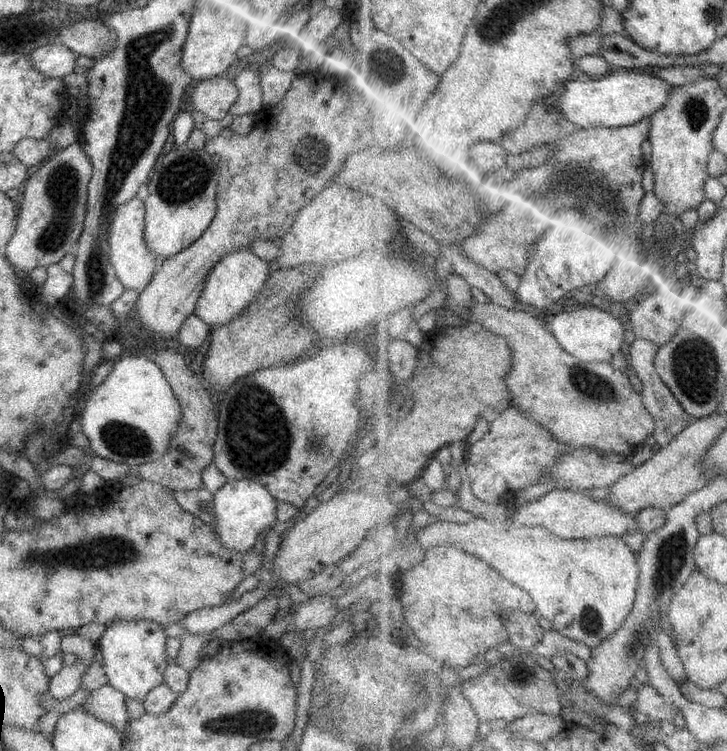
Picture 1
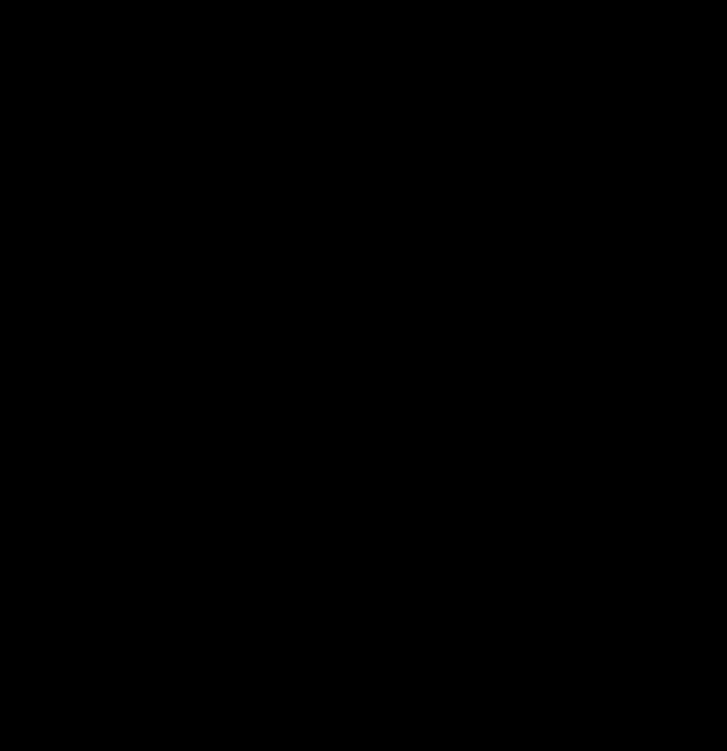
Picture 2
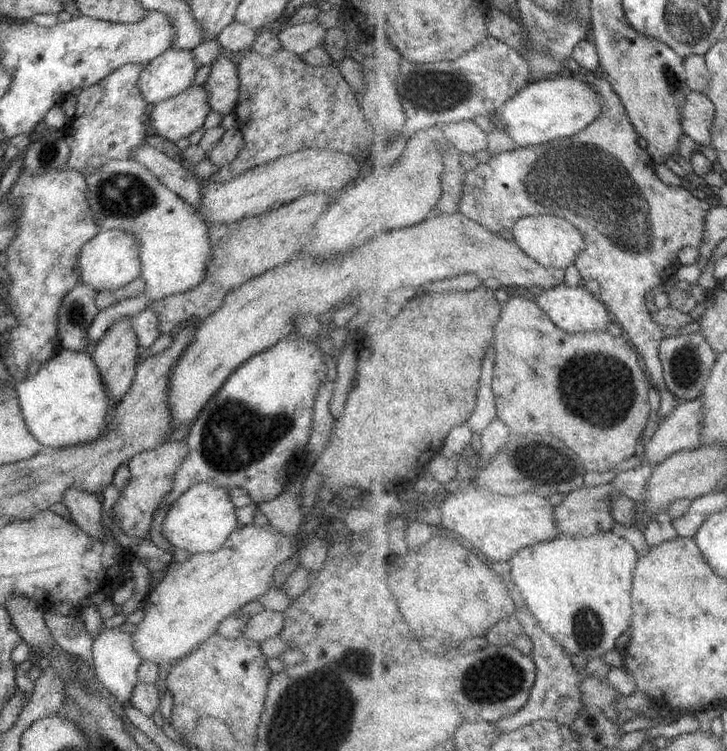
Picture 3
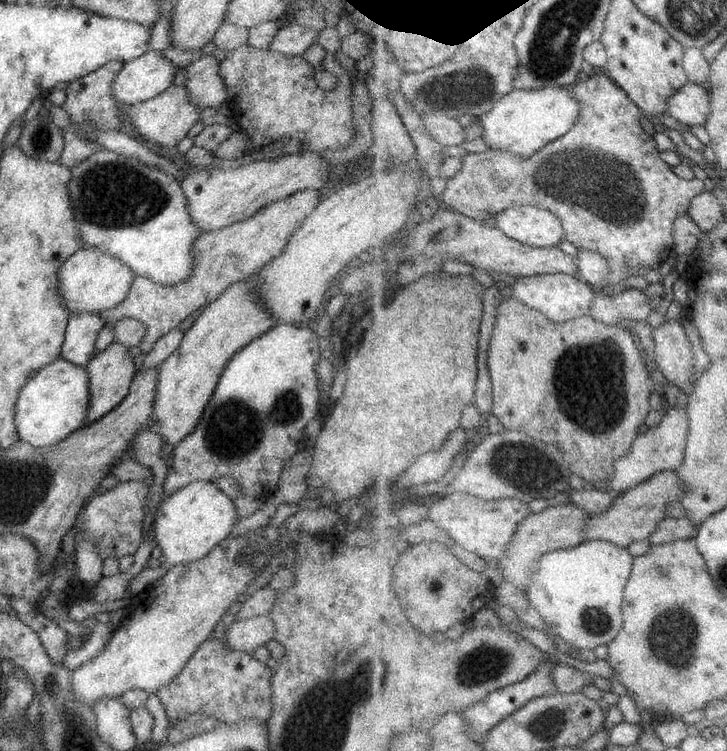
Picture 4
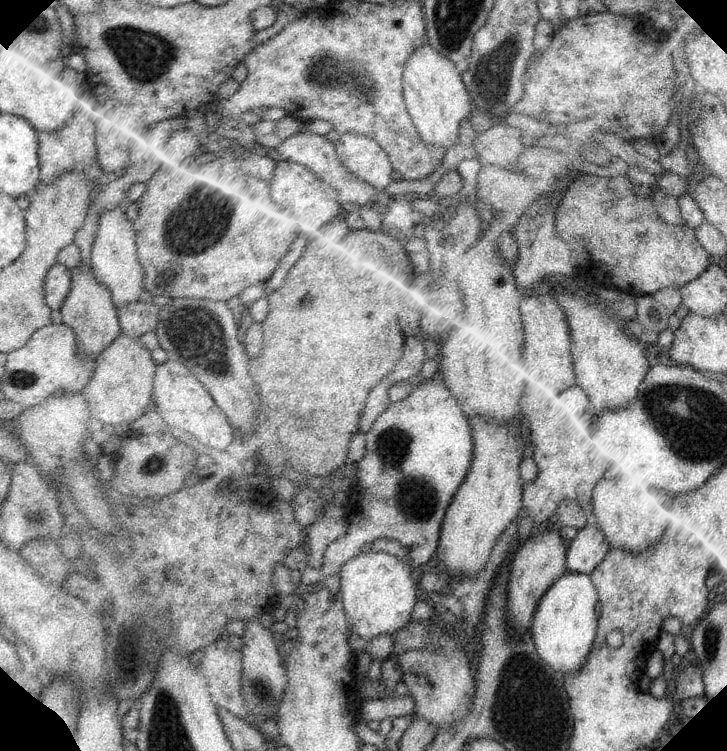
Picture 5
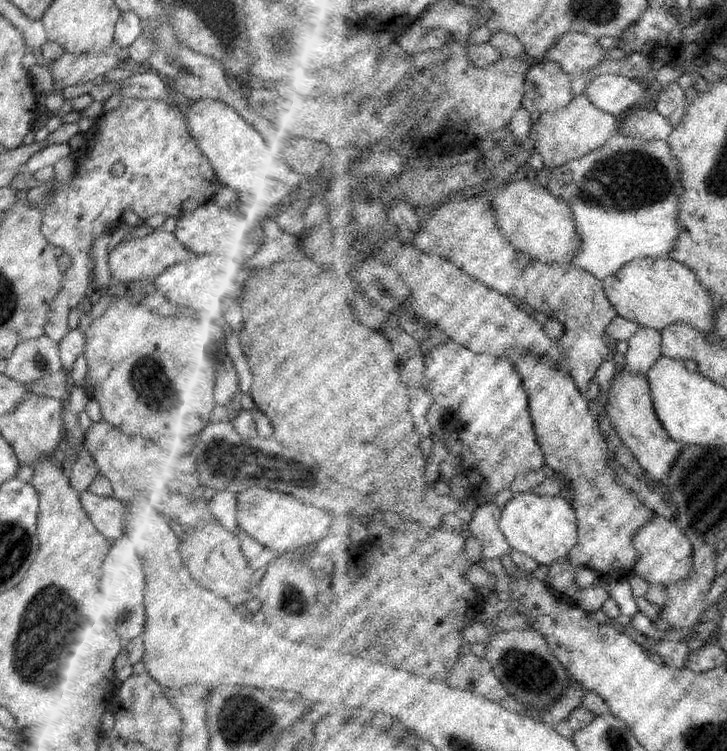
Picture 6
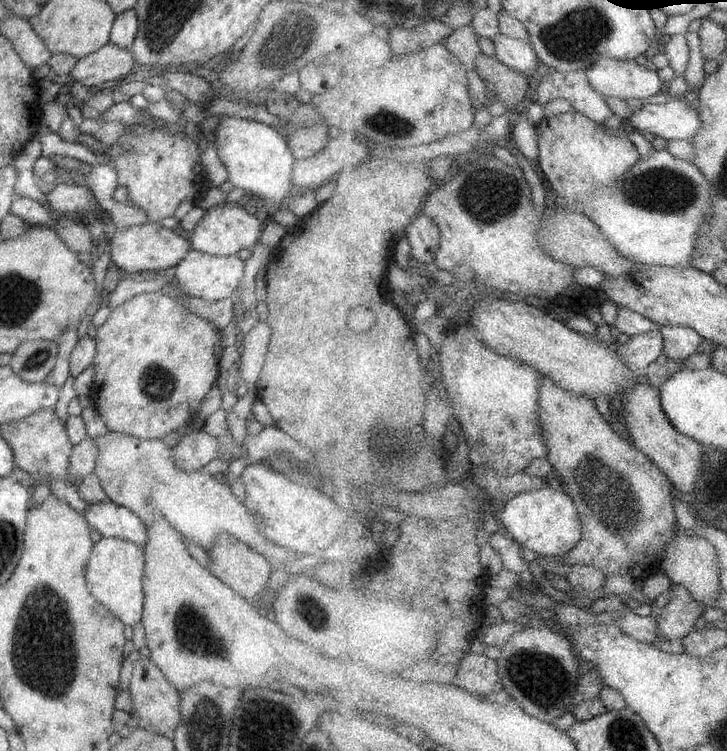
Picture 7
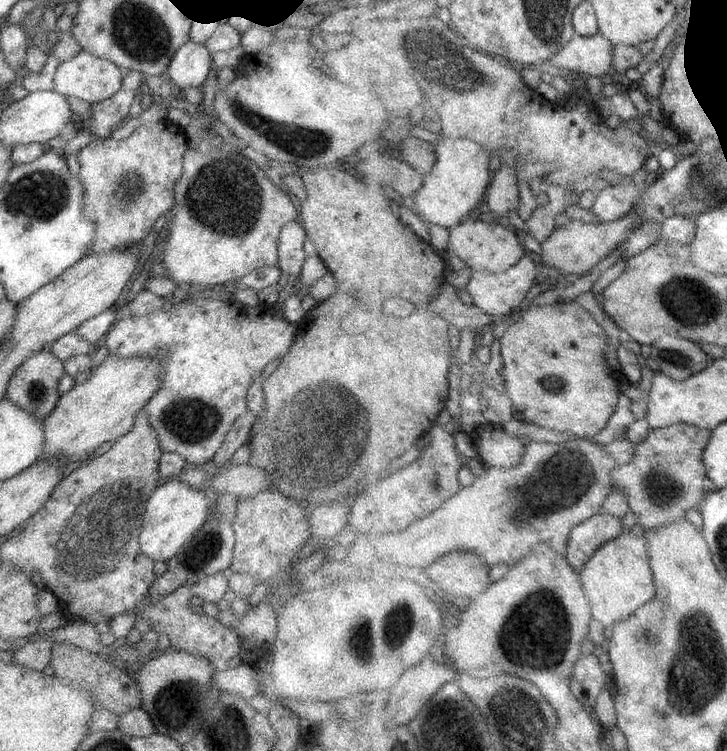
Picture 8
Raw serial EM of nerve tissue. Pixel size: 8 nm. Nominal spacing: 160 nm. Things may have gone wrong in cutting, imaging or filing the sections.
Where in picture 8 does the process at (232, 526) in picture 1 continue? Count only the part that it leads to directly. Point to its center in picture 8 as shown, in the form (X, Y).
(172, 515)

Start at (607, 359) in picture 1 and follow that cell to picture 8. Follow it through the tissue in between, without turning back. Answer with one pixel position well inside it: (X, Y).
(500, 295)

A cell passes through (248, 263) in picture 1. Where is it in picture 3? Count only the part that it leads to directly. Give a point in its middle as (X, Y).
(173, 243)

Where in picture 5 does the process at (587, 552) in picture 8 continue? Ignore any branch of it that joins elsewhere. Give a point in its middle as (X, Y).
(56, 283)

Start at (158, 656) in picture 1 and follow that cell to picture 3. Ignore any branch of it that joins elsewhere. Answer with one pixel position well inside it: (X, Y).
(114, 662)

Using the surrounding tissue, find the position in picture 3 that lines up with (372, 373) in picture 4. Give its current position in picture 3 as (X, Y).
(369, 380)

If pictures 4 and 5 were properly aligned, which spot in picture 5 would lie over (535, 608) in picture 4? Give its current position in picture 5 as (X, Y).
(70, 410)

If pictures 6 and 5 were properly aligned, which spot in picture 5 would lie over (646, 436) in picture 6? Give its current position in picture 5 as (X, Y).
(518, 619)

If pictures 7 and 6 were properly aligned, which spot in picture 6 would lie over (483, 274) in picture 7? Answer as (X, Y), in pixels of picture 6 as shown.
(490, 284)

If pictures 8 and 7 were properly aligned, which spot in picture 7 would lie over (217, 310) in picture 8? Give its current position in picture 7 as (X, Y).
(507, 312)

